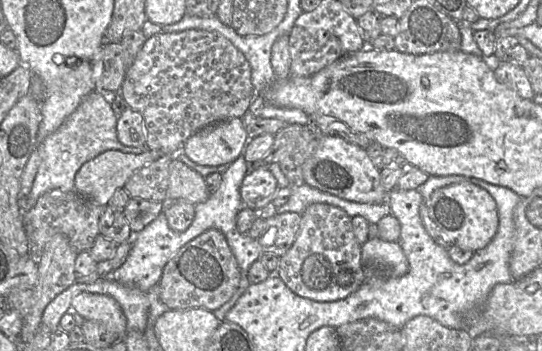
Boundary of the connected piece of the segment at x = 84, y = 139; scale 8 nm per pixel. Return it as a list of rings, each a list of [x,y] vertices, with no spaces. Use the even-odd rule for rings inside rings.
[[[95,90],[82,100],[76,110],[66,118],[56,131],[44,139],[38,148],[41,160],[32,189],[26,198],[20,198],[19,193],[18,205],[22,218],[23,213],[31,209],[42,194],[53,189],[74,191],[75,175],[78,170],[83,164],[99,154],[108,150],[140,154],[147,150],[146,145],[141,147],[125,146],[118,140],[118,119],[112,108],[110,96]]]

